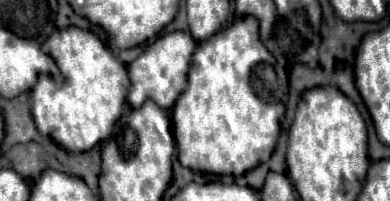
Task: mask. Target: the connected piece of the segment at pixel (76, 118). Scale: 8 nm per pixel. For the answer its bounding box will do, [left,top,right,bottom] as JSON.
[31,27,129,151]

